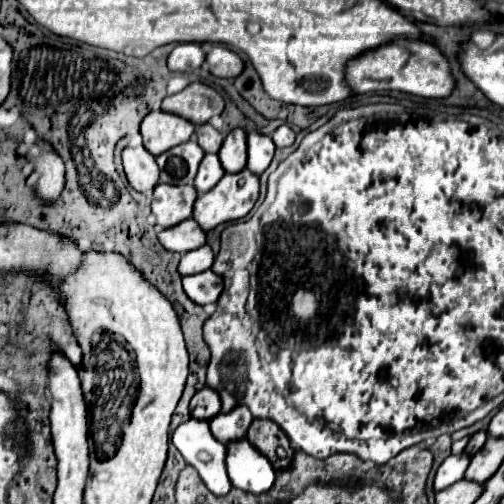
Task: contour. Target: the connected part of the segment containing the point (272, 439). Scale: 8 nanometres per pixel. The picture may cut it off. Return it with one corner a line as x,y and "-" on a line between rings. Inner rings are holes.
256,418
250,424
250,432
246,432
246,438
272,462
276,470
284,470
290,466
294,450
290,448
288,436
272,420

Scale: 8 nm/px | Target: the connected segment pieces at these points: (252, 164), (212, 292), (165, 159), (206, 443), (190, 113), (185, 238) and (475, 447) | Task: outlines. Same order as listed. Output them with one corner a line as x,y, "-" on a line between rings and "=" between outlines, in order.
250,132
248,134
248,164
246,168
252,170
254,174
262,174
274,156
274,142
270,136
262,134
262,132
=
206,270
202,274
192,274
192,276
184,276
182,278
184,284
184,292
188,294
188,298
200,306
216,302
218,296
224,290
224,280
222,276
214,274
212,270
=
192,138
176,148
166,150
166,154
156,156
160,166
160,182
166,184
192,184
198,172
198,164
204,158
204,150
=
208,420
182,422
172,436
174,446
184,456
186,464
194,466
208,490
216,496
226,496
232,482
226,472
226,446
210,436
=
192,82
182,92
164,98
162,110
184,116
192,120
196,126
206,124
212,116
222,114
224,98
212,88
202,82
=
188,218
172,228
166,228
158,234
158,240
162,242
162,246
166,250
172,250
172,252
190,252
194,248
200,248
206,244
206,232
198,226
196,220
=
480,430
480,432
476,432
472,438
470,438
470,442
468,442
468,446
466,446
466,452
472,456
472,454
476,454
482,446
484,446
484,442
486,442
486,438
488,438
488,432
486,430

